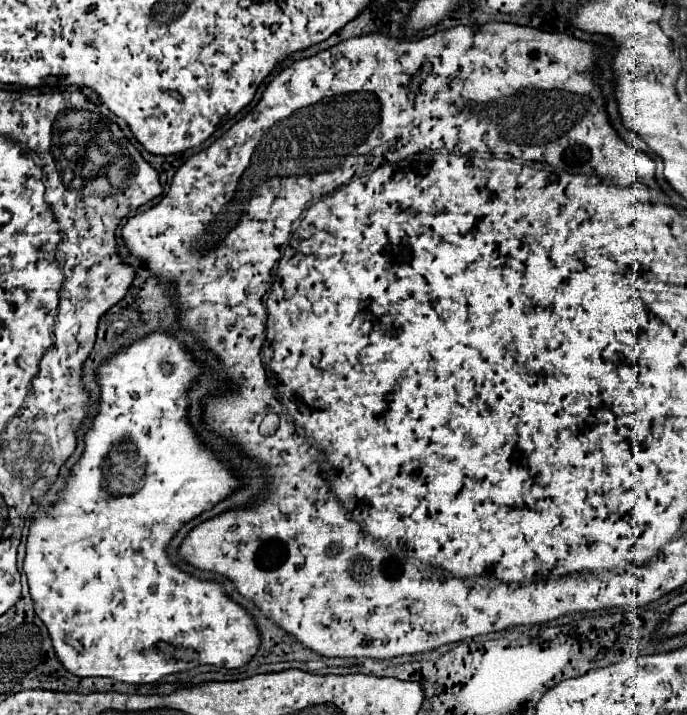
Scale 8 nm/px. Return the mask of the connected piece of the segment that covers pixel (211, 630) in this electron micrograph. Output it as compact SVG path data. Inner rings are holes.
M156 331L152 335L148 335L146 339L130 345L126 351L120 351L120 353L112 355L112 359L106 361L98 369L98 383L100 383L100 391L102 391L100 393L100 413L96 415L92 429L84 437L86 449L82 453L82 457L80 457L80 461L72 469L72 477L68 479L66 491L62 493L58 503L52 509L48 509L46 513L44 513L44 509L38 509L38 511L32 513L34 521L30 525L28 545L26 545L26 559L24 559L24 573L28 577L30 595L34 599L36 615L44 621L44 625L50 631L52 645L54 645L54 651L56 651L60 663L70 673L74 673L78 677L110 677L110 679L116 679L116 681L122 681L122 683L142 685L142 683L154 683L154 681L162 679L164 675L186 671L186 669L192 669L192 667L202 665L202 663L210 663L210 665L226 667L226 669L236 669L236 667L242 667L244 663L248 663L250 657L258 651L260 637L258 637L258 629L256 629L252 617L240 605L236 605L232 599L226 597L220 583L198 581L198 579L190 577L188 573L174 567L168 561L168 555L164 551L168 541L172 539L172 535L186 521L190 521L196 515L200 515L202 511L210 509L214 503L224 499L230 491L234 491L240 485L240 481L230 473L230 469L224 467L216 457L212 457L212 453L208 453L202 447L202 443L194 437L194 429L188 427L188 421L186 421L186 409L188 409L186 391L190 389L190 383L192 383L192 379L196 375L200 375L200 367L194 365L192 357L184 349L184 345L180 341L176 341L176 339L172 339L172 337L166 337L166 335L156 333ZM122 441L130 441L134 445L134 449L136 449L136 455L146 461L146 473L144 473L142 487L132 495L112 495L108 491L108 487L104 485L104 461L106 461L108 453L112 451L112 447L116 443L122 443Z

